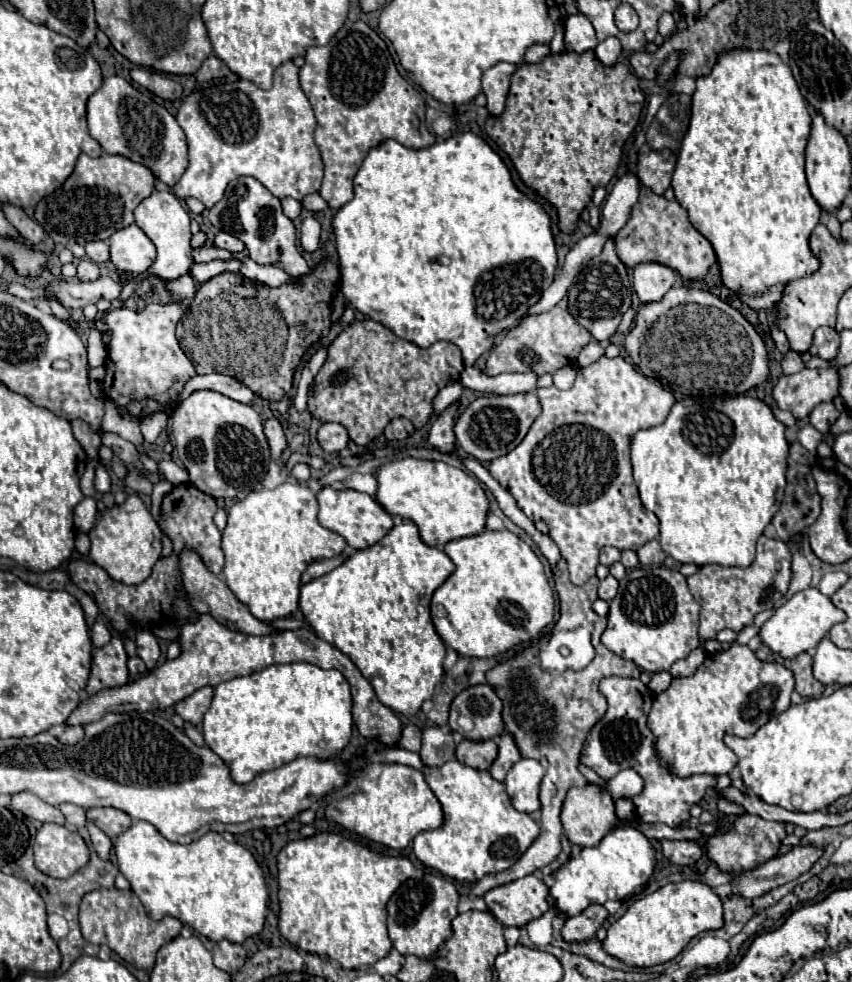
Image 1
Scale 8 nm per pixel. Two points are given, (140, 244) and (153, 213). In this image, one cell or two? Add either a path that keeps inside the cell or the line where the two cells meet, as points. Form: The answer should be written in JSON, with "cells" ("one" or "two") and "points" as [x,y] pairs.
{"cells":"two","points":[[131,275],[147,270],[156,258],[155,245],[147,238],[145,232],[134,223]]}

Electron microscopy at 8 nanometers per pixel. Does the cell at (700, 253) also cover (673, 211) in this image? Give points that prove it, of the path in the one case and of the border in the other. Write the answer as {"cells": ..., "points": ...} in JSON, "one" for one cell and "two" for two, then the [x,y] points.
{"cells":"one","points":[[679,227]]}

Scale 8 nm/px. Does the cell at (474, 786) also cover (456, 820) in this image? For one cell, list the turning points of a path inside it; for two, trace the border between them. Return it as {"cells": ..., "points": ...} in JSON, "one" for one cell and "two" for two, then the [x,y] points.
{"cells":"one","points":[[465,803]]}

